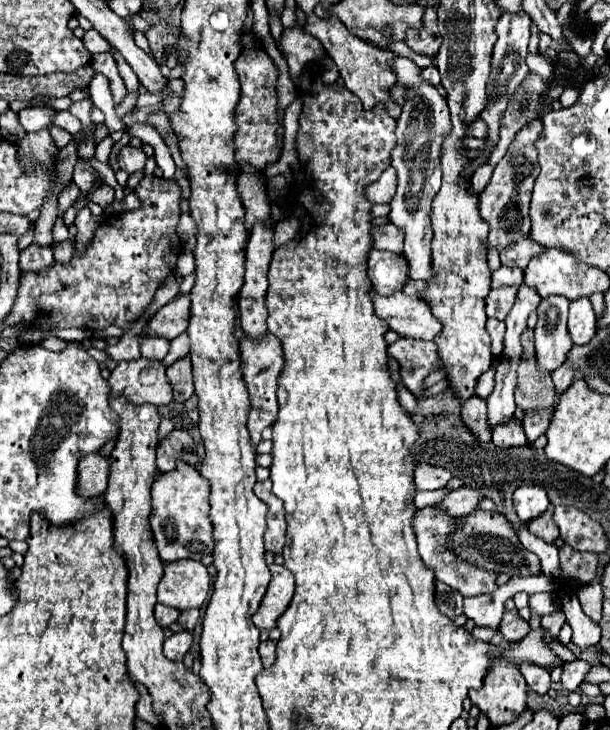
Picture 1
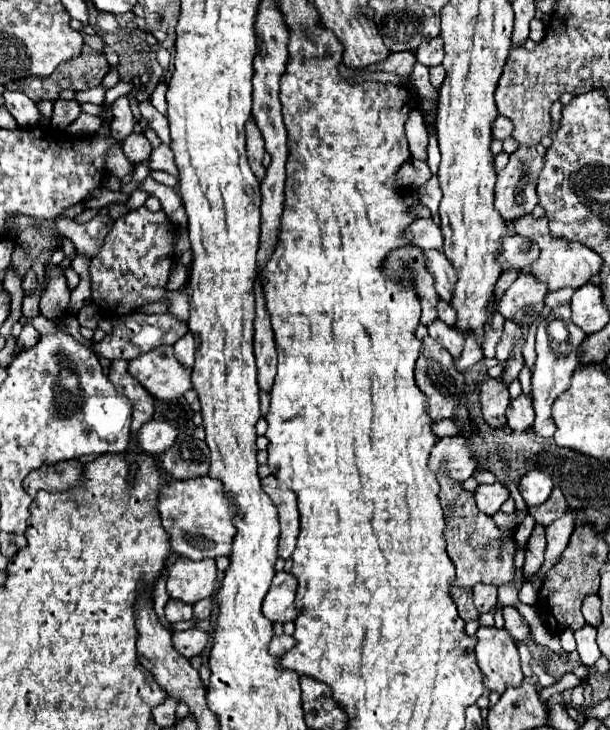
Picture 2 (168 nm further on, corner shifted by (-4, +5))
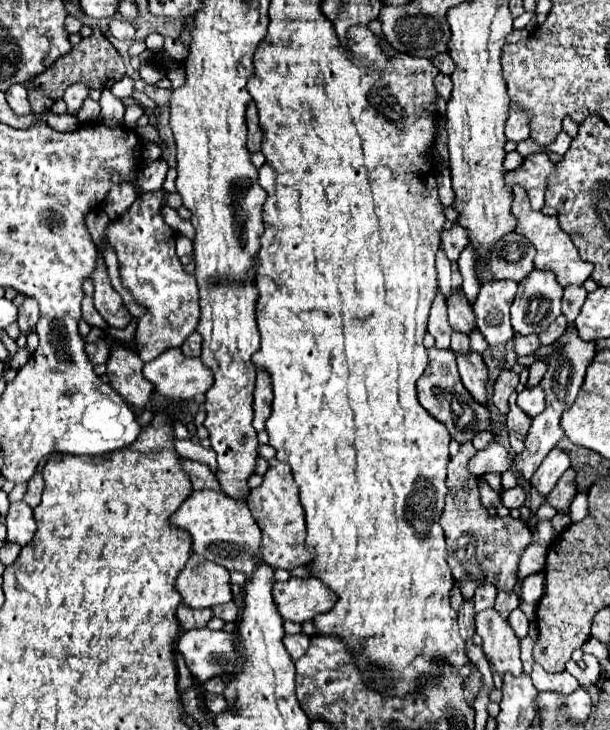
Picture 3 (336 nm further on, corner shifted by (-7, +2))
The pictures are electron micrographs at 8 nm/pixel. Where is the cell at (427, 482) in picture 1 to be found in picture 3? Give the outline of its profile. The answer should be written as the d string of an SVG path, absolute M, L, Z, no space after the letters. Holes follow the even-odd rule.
M490 442L484 450L478 450L474 458L470 458L468 472L472 472L474 476L486 474L486 472L506 472L510 464L512 462L508 458L506 448L500 446L498 442Z

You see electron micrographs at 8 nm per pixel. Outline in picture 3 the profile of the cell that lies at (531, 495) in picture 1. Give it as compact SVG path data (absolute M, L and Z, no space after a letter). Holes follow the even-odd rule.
M554 448L554 450L542 460L542 464L538 466L538 470L532 474L530 486L532 486L534 490L538 490L542 496L548 496L548 494L554 490L558 478L568 470L568 466L570 466L568 454L562 452L562 450L558 450L558 448Z

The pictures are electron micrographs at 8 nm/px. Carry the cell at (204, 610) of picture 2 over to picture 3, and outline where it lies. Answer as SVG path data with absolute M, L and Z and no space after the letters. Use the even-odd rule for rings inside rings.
M228 602L228 604L218 604L212 608L216 618L222 618L224 622L234 622L238 616L238 606L236 602Z

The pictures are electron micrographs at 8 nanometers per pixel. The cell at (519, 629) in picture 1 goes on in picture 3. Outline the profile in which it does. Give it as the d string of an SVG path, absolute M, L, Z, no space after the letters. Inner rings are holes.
M520 608L512 610L512 614L508 616L508 622L510 622L512 630L516 632L516 636L518 636L520 640L526 638L526 634L528 634L528 618L524 616L524 612L522 612Z

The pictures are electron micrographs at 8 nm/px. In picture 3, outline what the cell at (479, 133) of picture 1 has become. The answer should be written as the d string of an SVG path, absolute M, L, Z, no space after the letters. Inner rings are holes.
M510 104L510 118L506 122L506 138L512 142L522 142L528 138L528 134L530 134L528 116L524 114L524 110Z

